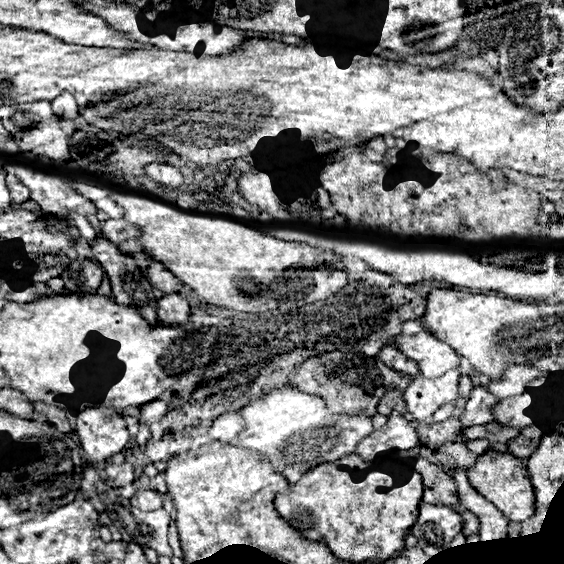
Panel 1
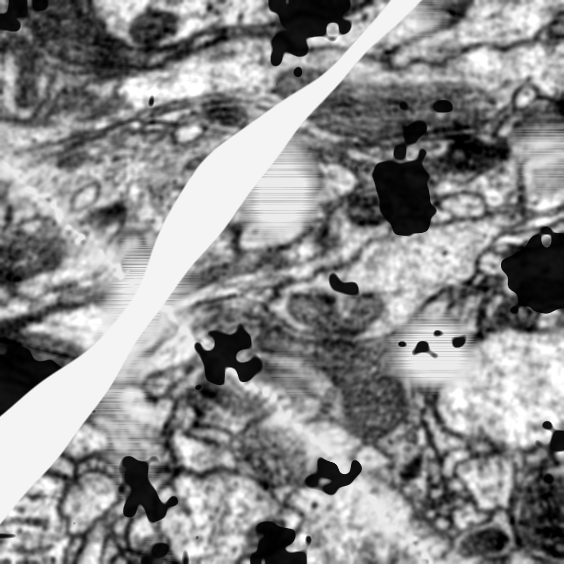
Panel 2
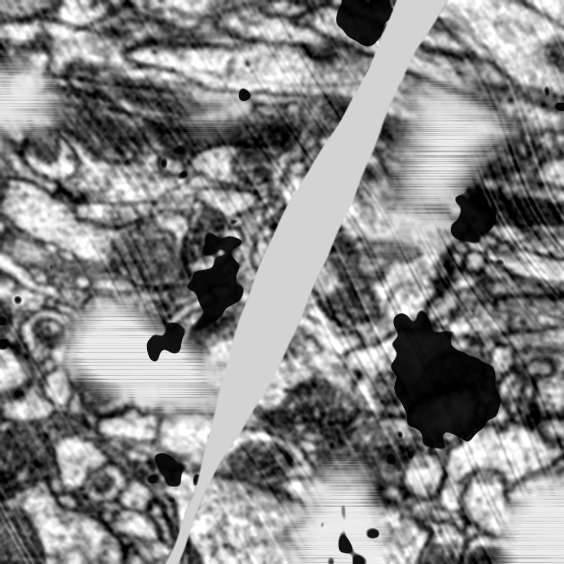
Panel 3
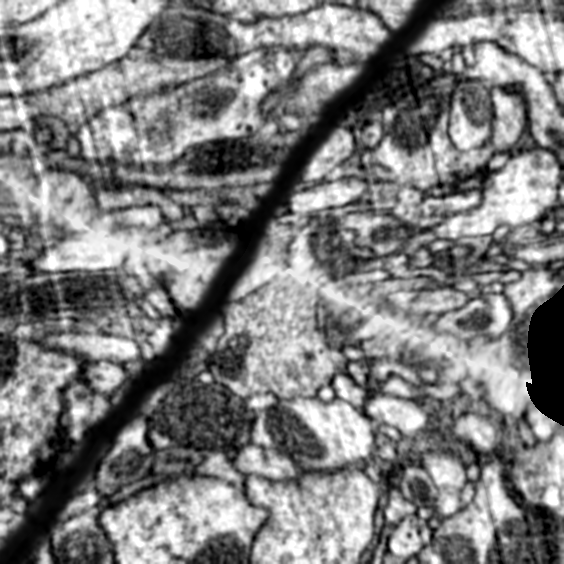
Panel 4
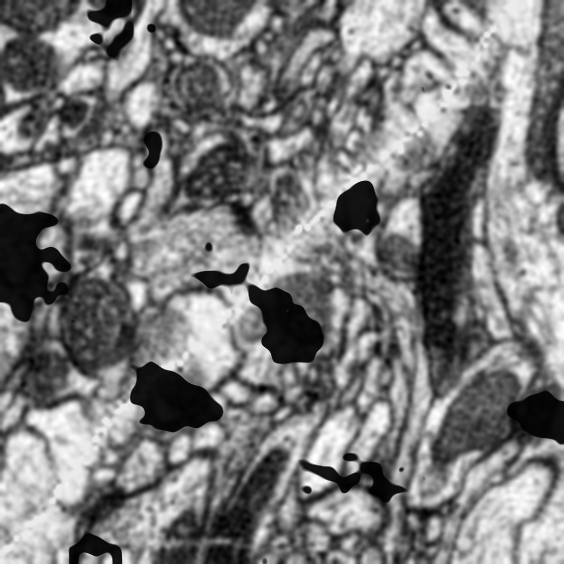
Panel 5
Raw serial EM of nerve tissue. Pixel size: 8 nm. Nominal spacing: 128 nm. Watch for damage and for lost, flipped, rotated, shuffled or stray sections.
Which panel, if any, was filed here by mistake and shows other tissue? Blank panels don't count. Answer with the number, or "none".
none

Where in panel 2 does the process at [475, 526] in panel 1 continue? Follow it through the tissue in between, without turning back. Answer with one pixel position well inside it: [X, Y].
[119, 528]

